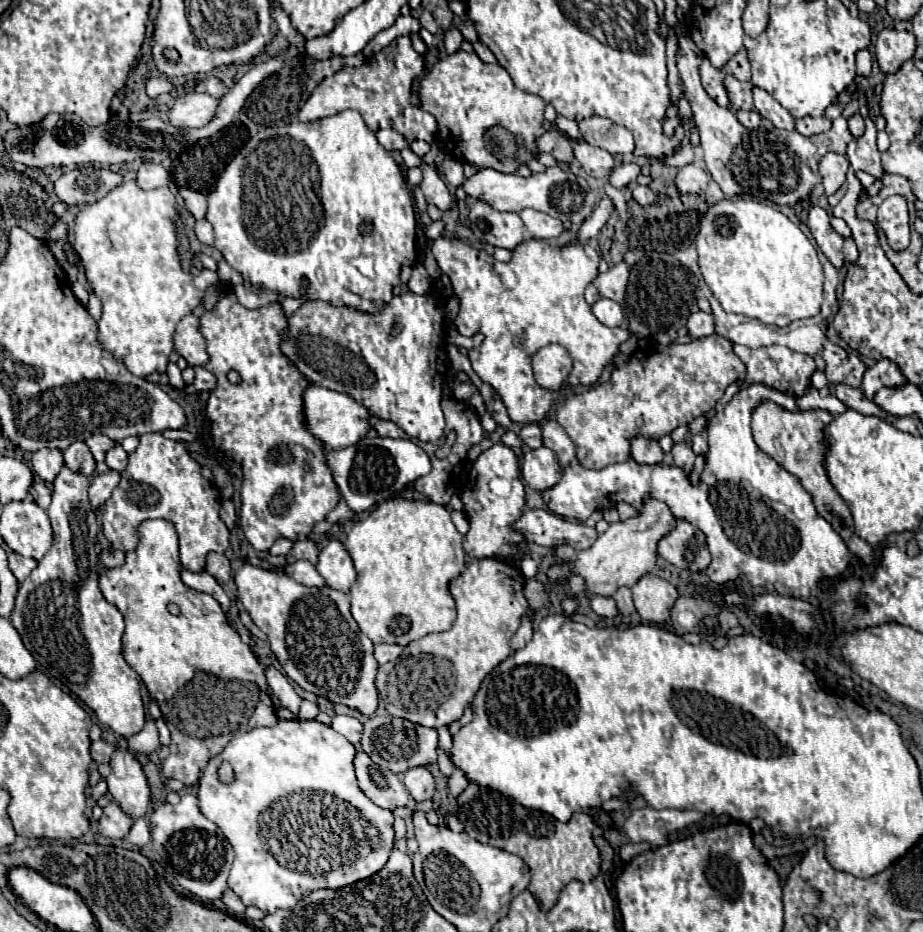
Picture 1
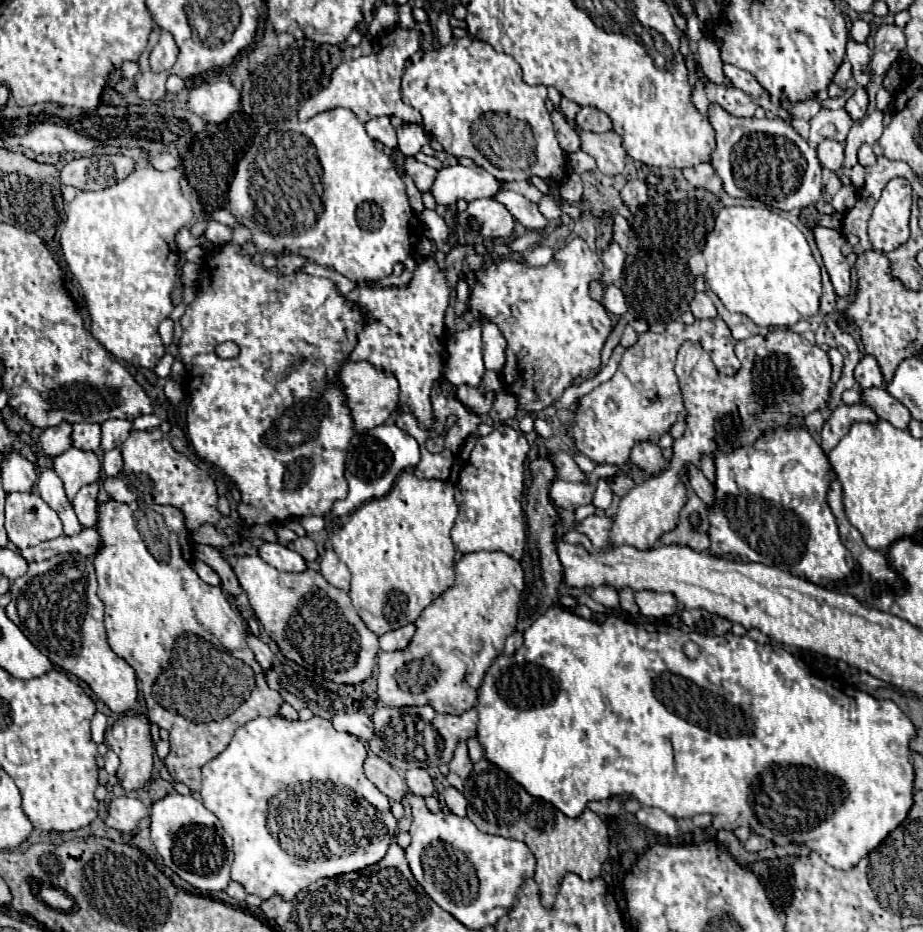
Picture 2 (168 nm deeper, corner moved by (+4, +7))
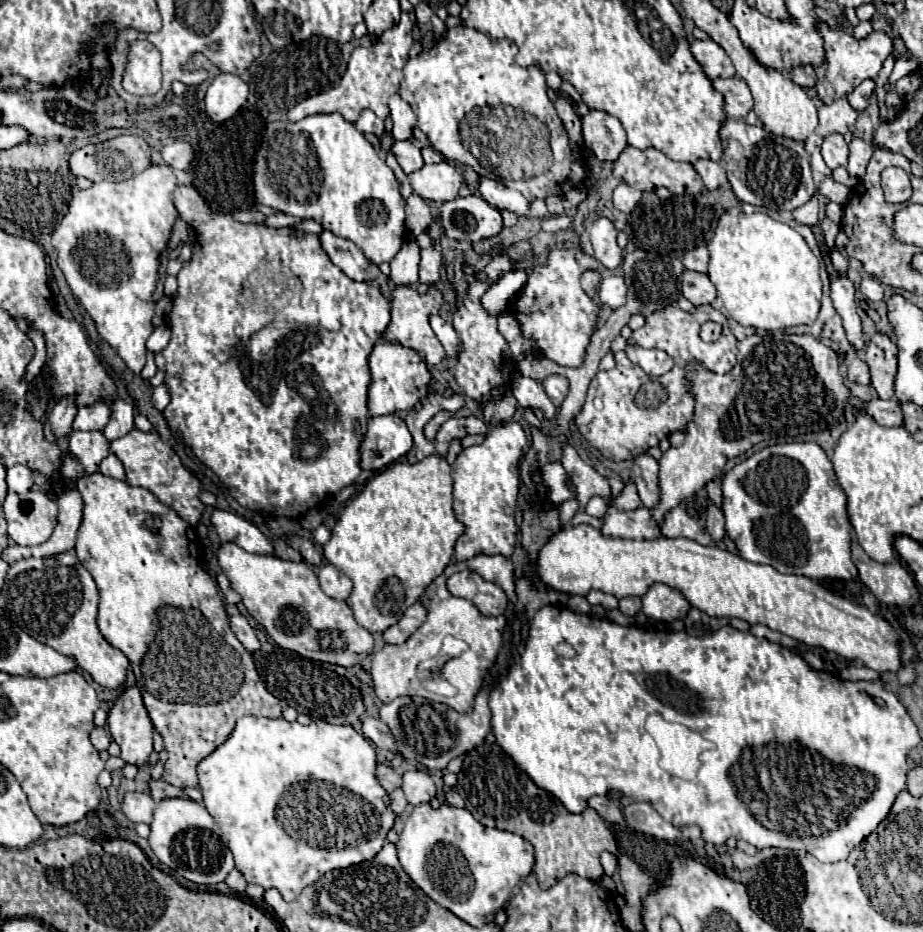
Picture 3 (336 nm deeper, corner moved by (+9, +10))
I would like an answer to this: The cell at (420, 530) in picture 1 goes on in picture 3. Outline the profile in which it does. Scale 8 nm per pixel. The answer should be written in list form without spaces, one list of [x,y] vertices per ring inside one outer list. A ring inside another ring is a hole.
[[[430,454],[416,464],[394,462],[370,478],[344,506],[336,526],[332,528],[332,538],[324,546],[324,558],[352,580],[354,590],[348,604],[356,622],[374,634],[396,624],[406,608],[424,594],[426,586],[444,572],[454,554],[454,544],[462,534],[464,526],[452,508],[450,464],[440,454]]]

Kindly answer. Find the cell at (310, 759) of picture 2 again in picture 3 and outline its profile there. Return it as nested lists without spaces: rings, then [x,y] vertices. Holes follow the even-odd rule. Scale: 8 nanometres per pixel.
[[[244,716],[236,722],[234,732],[230,738],[218,746],[208,758],[204,758],[198,764],[198,780],[200,780],[200,790],[204,794],[204,804],[214,822],[220,826],[222,834],[228,840],[228,848],[234,854],[236,868],[244,874],[248,884],[260,884],[262,888],[278,888],[284,900],[292,902],[300,896],[300,892],[314,884],[318,878],[322,878],[326,872],[336,870],[336,868],[348,868],[354,864],[360,864],[364,860],[372,860],[384,846],[386,842],[386,832],[392,828],[396,814],[390,808],[390,798],[388,792],[380,786],[376,778],[376,752],[370,744],[368,738],[358,734],[352,726],[334,726],[322,720],[314,720],[308,726],[302,726],[298,722],[288,722],[284,718],[272,720],[272,718],[258,718],[258,716]]]

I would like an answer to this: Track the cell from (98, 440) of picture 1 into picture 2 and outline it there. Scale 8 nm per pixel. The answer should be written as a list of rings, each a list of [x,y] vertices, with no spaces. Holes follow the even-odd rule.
[[[125,419],[105,421],[101,425],[101,449],[109,451],[115,447],[121,447],[129,437],[129,433],[131,433],[131,421],[125,421]]]

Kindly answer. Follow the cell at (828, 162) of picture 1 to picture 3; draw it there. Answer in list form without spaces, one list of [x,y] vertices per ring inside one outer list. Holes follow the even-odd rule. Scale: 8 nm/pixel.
[[[830,134],[822,142],[822,156],[828,168],[838,168],[848,164],[848,142],[842,134]]]

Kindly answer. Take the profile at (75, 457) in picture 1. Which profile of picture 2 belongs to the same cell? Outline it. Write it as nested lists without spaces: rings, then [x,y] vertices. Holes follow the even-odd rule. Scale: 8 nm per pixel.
[[[79,423],[73,425],[73,447],[77,449],[87,449],[97,453],[99,451],[99,441],[101,441],[101,431],[99,425],[95,423]]]

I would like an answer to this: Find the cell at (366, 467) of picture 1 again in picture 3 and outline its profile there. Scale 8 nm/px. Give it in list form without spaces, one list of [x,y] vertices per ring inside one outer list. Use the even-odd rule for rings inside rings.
[[[396,414],[374,416],[360,448],[362,470],[380,470],[406,456],[412,448],[412,436],[406,422]]]

